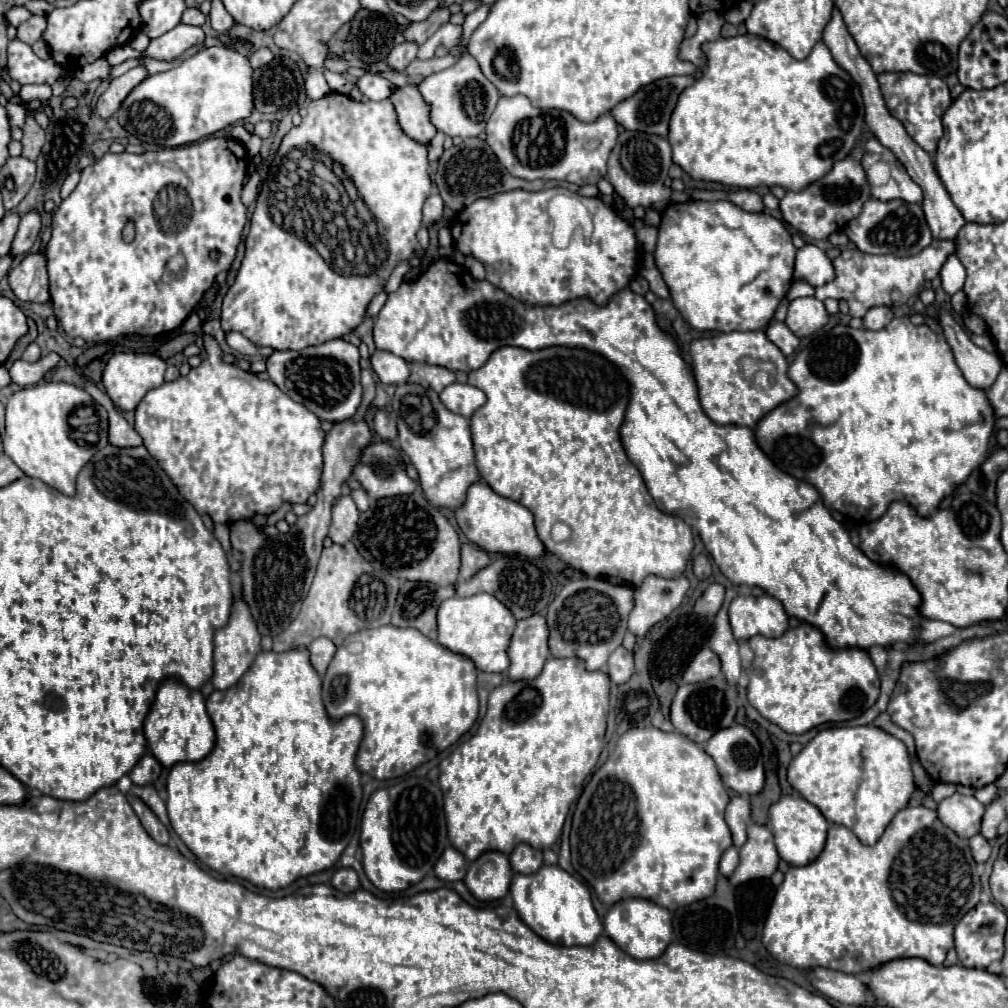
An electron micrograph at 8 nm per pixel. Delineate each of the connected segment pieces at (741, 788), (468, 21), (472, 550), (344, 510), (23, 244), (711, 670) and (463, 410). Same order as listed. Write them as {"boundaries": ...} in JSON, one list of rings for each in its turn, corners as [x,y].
{"boundaries":[[[[731,726],[725,730],[719,730],[707,744],[705,744],[705,752],[715,760],[719,772],[721,772],[721,780],[725,782],[725,786],[737,794],[747,794],[753,796],[757,792],[761,792],[763,782],[765,782],[765,772],[763,772],[763,762],[761,762],[761,752],[759,752],[759,742],[757,738],[745,728],[745,726]]],[[[483,4],[483,6],[479,6],[475,12],[471,12],[471,14],[467,14],[467,18],[465,18],[465,24],[463,24],[463,30],[465,30],[465,42],[469,40],[469,36],[473,34],[473,30],[487,18],[487,12],[489,12],[489,6],[487,4]]],[[[467,542],[461,546],[461,570],[459,570],[459,576],[463,580],[469,580],[477,570],[485,568],[487,564],[491,562],[489,554],[481,548],[477,548],[475,544]]],[[[341,496],[335,500],[331,508],[331,526],[329,526],[329,538],[333,544],[345,544],[353,538],[357,530],[357,518],[359,510],[351,496]]],[[[37,210],[25,212],[21,218],[17,236],[13,240],[13,246],[11,246],[11,254],[19,256],[19,254],[29,252],[29,248],[35,244],[37,236],[39,236],[39,230],[41,230],[41,214]]],[[[703,648],[693,662],[689,664],[689,668],[683,674],[683,682],[703,682],[709,678],[715,678],[721,672],[721,664],[719,664],[719,656],[715,656],[715,652],[711,652],[711,648]]],[[[459,382],[447,386],[439,394],[439,398],[451,412],[461,414],[465,418],[471,418],[473,412],[487,402],[487,396],[479,388],[471,384],[459,384]]]]}

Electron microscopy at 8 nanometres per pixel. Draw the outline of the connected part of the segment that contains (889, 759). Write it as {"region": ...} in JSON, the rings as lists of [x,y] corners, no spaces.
{"region":[[[873,724],[855,726],[855,728],[839,726],[839,728],[821,730],[791,760],[789,770],[787,770],[787,780],[807,802],[815,804],[829,822],[847,826],[867,846],[873,846],[881,838],[881,834],[885,832],[891,818],[909,804],[909,798],[917,790],[907,746],[899,738],[887,734],[885,730],[881,730]]]}

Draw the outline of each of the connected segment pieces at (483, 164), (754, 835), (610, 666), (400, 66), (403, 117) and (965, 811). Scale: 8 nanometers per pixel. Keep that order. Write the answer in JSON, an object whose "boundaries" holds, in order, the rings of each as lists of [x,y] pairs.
{"boundaries":[[[[463,140],[463,144],[459,146],[459,150],[453,146],[451,150],[443,152],[443,156],[439,158],[439,168],[435,172],[435,184],[439,188],[439,194],[445,202],[445,206],[453,212],[459,212],[463,208],[467,208],[469,204],[473,204],[479,198],[487,198],[499,192],[509,192],[515,188],[523,188],[523,190],[535,190],[535,182],[527,182],[527,180],[519,180],[515,176],[511,176],[499,162],[497,158],[491,154],[489,146],[481,140]]],[[[751,824],[747,828],[747,842],[739,848],[741,862],[729,878],[731,884],[743,884],[757,878],[769,878],[777,870],[779,854],[773,844],[773,834],[767,826]]],[[[619,646],[607,662],[607,674],[611,678],[613,684],[623,684],[631,678],[633,674],[633,652],[625,650],[623,646]]],[[[405,40],[403,44],[397,44],[397,46],[389,52],[387,62],[389,62],[389,66],[395,68],[397,72],[403,72],[405,66],[407,66],[411,60],[415,60],[417,50],[419,50],[419,46],[417,46],[415,42],[407,42],[407,40]]],[[[415,86],[397,88],[391,94],[391,102],[397,108],[403,132],[421,144],[429,144],[437,130],[431,124],[431,108],[427,108],[427,102],[423,100],[421,92]]],[[[955,792],[949,798],[943,798],[937,806],[937,816],[961,838],[971,838],[979,834],[981,818],[985,806],[975,796],[963,796]]]]}

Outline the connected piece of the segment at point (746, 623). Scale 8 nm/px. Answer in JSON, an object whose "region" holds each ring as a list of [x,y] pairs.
{"region":[[[769,594],[737,596],[729,606],[729,618],[731,618],[731,628],[733,628],[733,634],[737,640],[749,640],[751,636],[757,636],[757,634],[767,636],[767,638],[777,638],[777,636],[783,636],[783,632],[789,626],[789,616],[787,616],[783,604]]]}

